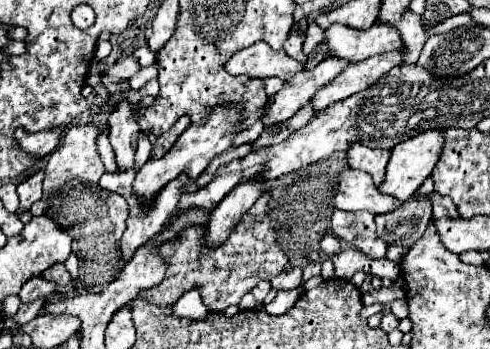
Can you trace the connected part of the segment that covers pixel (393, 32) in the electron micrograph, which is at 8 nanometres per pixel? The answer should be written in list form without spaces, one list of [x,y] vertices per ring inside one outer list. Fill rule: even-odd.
[[[375,23],[371,29],[365,31],[347,29],[345,25],[331,25],[327,29],[327,49],[337,57],[359,63],[379,53],[399,51],[403,49],[403,41],[397,33],[397,27],[391,25]]]

